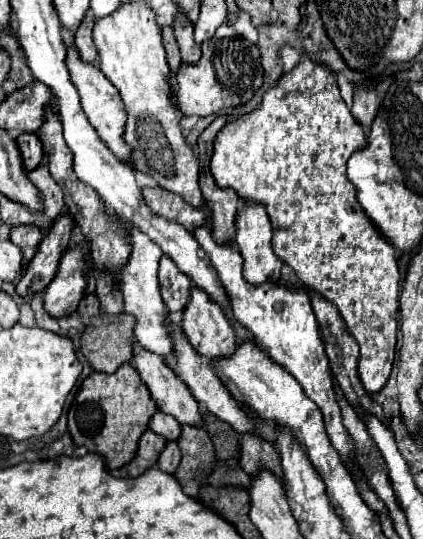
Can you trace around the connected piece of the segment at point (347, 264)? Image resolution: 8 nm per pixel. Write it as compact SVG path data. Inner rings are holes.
M300 57L298 65L284 73L280 77L280 81L276 83L274 89L268 89L264 93L264 99L260 103L260 107L256 107L254 111L230 121L218 135L214 141L214 153L212 153L212 161L210 161L210 171L216 179L216 185L220 187L232 187L236 189L236 193L246 199L246 201L256 201L256 203L264 203L274 227L274 237L272 237L272 245L274 245L274 253L276 257L290 265L294 269L294 273L302 279L302 283L306 283L310 289L314 289L316 293L320 293L324 299L332 301L338 309L340 309L340 317L346 323L348 333L354 335L354 339L358 341L360 347L360 361L358 361L358 373L360 379L366 387L368 393L378 393L384 383L388 381L388 375L392 371L392 361L394 361L394 349L396 349L396 329L398 329L398 293L400 293L400 271L398 271L398 261L396 261L396 249L394 245L388 243L388 239L378 231L378 227L372 223L372 219L364 213L364 209L360 207L358 199L356 199L356 187L350 183L350 179L346 177L346 161L350 159L350 155L356 149L362 149L366 145L366 129L352 117L350 109L346 107L344 99L340 97L340 89L336 83L336 75L326 67L326 65L316 65L310 57Z

